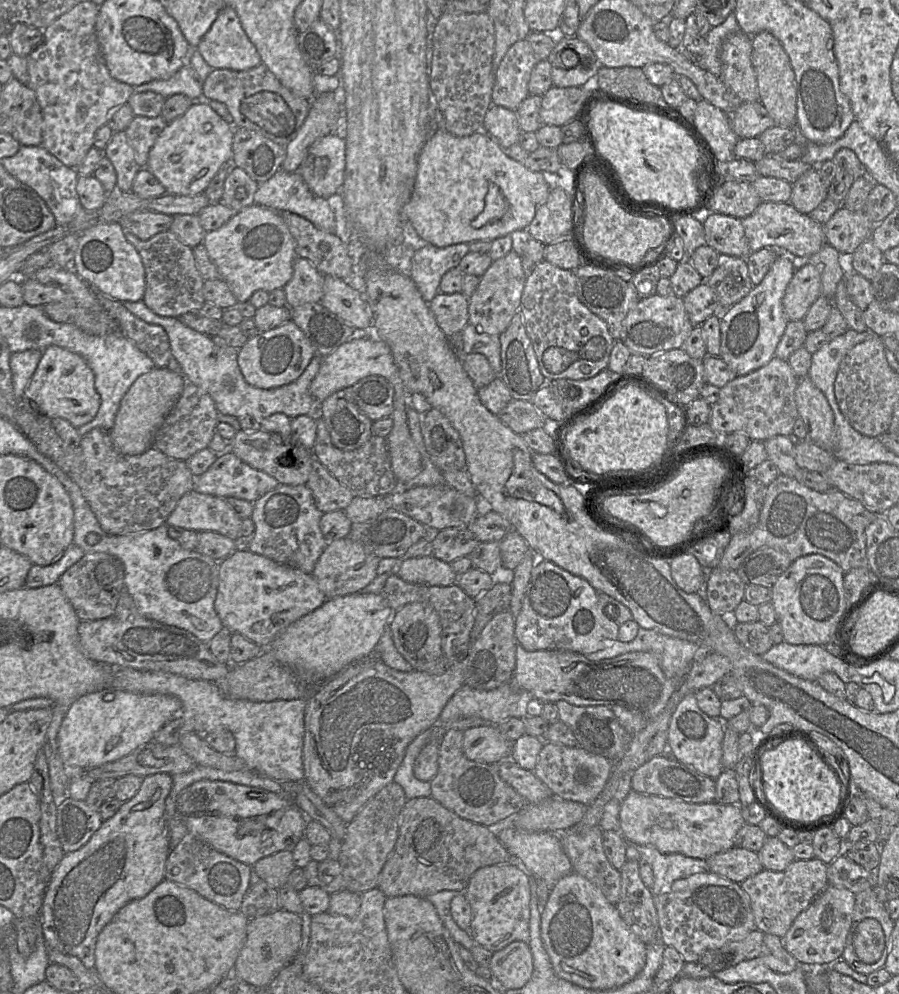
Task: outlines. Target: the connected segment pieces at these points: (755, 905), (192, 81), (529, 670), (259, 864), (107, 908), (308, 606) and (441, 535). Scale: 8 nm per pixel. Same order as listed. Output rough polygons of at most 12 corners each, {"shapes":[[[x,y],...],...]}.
{"shapes":[[[794,860],[740,883],[756,928],[782,939],[828,885],[828,865]],[[184,64],[172,77],[134,87],[168,98],[202,99],[203,83]],[[516,640],[512,687],[656,718],[676,689],[650,652],[591,661]],[[291,851],[277,852],[253,865],[276,890],[295,868]],[[167,773],[64,854],[47,949],[94,969],[99,933],[165,879]],[[236,549],[223,627],[267,647],[327,600],[312,574]],[[469,527],[440,530],[432,556],[451,564],[480,542]]]}

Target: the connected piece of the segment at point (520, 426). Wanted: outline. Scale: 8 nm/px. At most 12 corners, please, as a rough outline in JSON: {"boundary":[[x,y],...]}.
{"boundary":[[512,399],[497,416],[517,434],[543,428],[533,402]]}

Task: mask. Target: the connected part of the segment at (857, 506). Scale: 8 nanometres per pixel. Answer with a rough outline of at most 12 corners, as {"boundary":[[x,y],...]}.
{"boundary":[[779,474],[758,523],[732,535],[718,566],[761,547],[792,562],[821,554],[868,567],[876,517],[838,490]]}

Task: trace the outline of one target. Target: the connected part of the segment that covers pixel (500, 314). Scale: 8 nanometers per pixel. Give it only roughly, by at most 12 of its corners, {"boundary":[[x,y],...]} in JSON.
{"boundary":[[510,251],[469,297],[469,324],[500,335],[520,309],[526,272]]}

